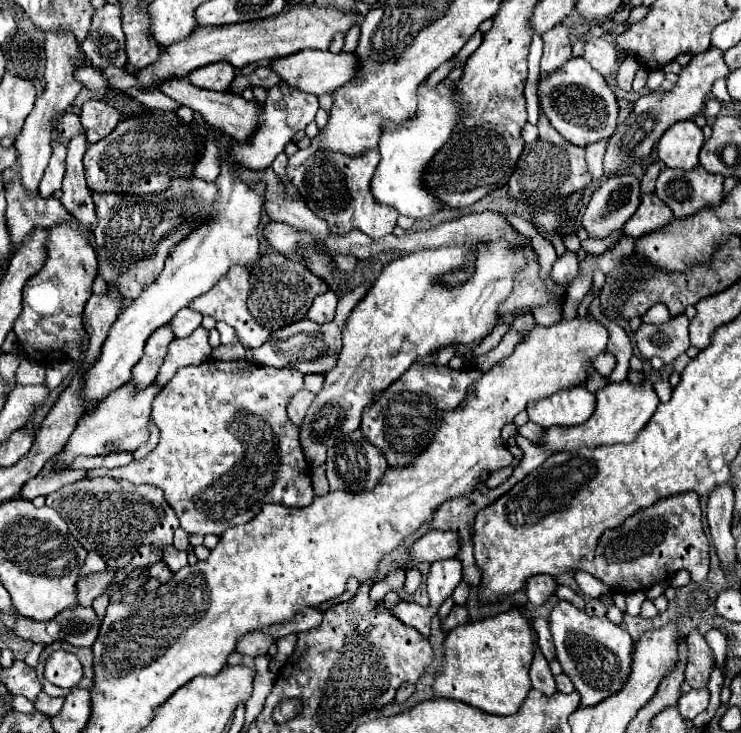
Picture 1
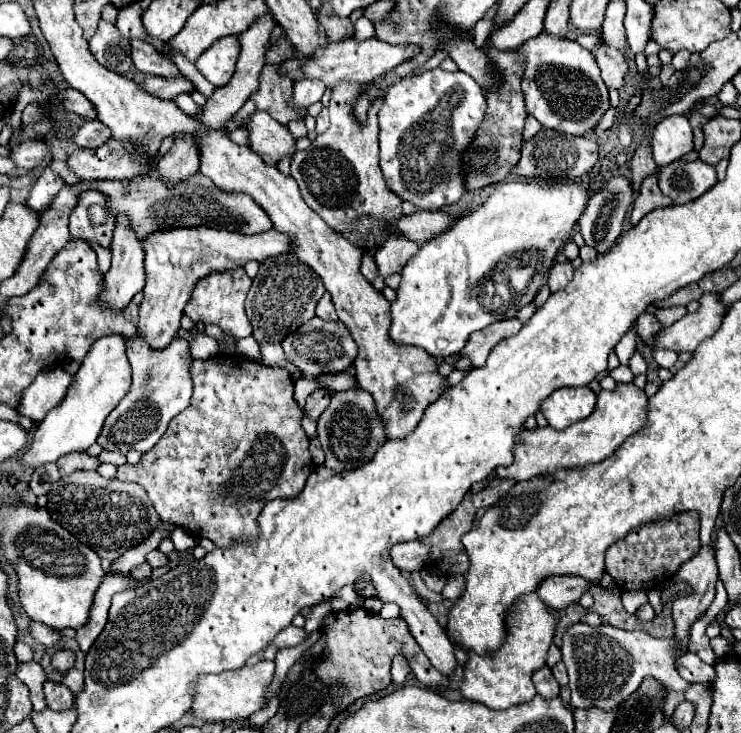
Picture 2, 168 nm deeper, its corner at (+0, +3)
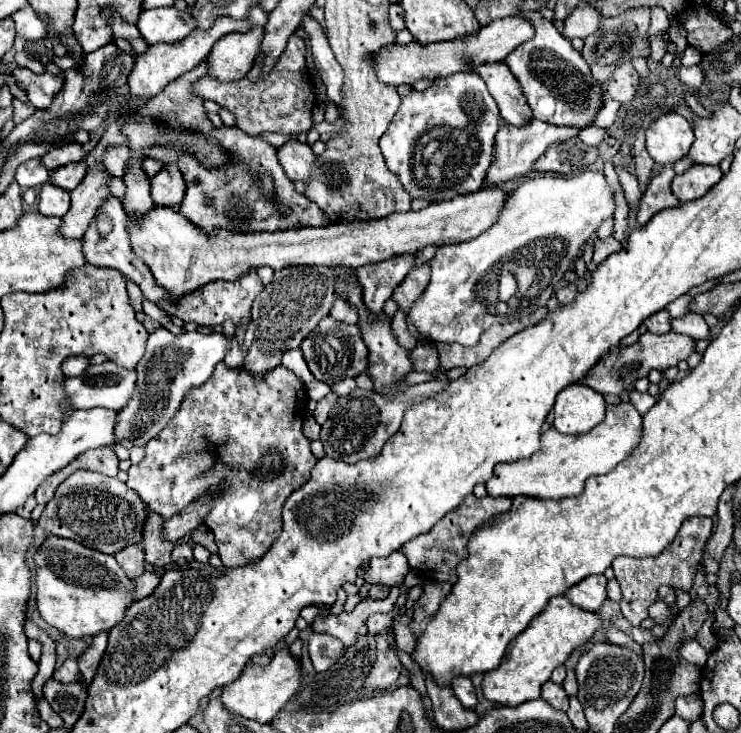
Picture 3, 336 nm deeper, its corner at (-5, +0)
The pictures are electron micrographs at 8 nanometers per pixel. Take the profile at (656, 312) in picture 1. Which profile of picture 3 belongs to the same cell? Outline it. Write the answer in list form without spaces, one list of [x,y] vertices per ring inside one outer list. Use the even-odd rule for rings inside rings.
[[[688,312],[681,319],[673,319],[671,327],[675,333],[683,333],[693,339],[707,339],[707,335],[709,335],[709,327],[703,321],[703,317],[693,312]]]

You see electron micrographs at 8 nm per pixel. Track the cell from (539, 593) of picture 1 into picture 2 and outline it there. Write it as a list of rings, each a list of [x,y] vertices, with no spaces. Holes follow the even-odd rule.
[[[550,576],[540,582],[536,594],[548,608],[560,610],[566,608],[568,604],[578,602],[588,588],[590,588],[588,580],[580,576]]]

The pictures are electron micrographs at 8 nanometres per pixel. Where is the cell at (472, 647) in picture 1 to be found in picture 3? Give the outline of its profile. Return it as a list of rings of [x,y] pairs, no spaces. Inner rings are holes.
[[[559,595],[549,601],[549,605],[529,623],[529,627],[517,635],[509,643],[507,655],[495,671],[489,671],[483,677],[483,695],[489,701],[497,701],[499,705],[515,707],[531,699],[539,699],[541,685],[549,681],[553,669],[557,665],[565,665],[571,653],[593,639],[595,633],[603,629],[603,617],[599,613],[585,611],[567,597]]]

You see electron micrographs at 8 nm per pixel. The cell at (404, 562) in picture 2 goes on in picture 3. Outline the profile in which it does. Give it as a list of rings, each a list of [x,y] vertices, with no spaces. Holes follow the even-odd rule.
[[[401,551],[391,553],[389,557],[373,557],[369,561],[369,567],[363,571],[365,583],[371,585],[397,585],[405,579],[409,571],[409,563],[405,561],[405,555]]]

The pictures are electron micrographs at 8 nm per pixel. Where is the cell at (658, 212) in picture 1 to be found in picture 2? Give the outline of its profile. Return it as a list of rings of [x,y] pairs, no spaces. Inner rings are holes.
[[[648,176],[642,182],[642,188],[638,192],[638,198],[634,200],[634,206],[632,206],[632,212],[630,212],[630,222],[632,224],[638,224],[648,212],[652,212],[656,208],[670,206],[670,204],[672,204],[672,200],[668,196],[664,196],[662,190],[658,188],[656,176]]]

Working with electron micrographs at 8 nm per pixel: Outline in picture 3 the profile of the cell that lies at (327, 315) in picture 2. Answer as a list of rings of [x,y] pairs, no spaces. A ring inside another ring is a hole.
[[[339,297],[331,309],[331,317],[335,317],[337,321],[345,321],[345,323],[357,323],[359,315],[357,309],[343,297]]]

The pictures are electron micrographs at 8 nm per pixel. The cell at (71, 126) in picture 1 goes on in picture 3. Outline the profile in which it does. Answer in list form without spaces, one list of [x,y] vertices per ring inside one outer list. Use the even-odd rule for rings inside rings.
[[[113,145],[113,149],[109,149],[109,153],[105,153],[105,167],[113,177],[123,179],[131,159],[133,159],[133,155],[131,155],[129,147],[115,147]]]

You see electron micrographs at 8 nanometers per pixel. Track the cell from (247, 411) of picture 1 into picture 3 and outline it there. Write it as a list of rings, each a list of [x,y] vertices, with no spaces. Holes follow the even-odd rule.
[[[217,363],[213,377],[199,387],[191,387],[171,423],[145,445],[145,459],[127,471],[127,487],[133,489],[151,511],[163,513],[165,519],[181,513],[209,489],[221,489],[205,523],[215,533],[223,565],[241,567],[259,559],[281,535],[281,507],[285,499],[309,481],[311,469],[317,463],[317,457],[309,449],[311,441],[301,429],[307,403],[307,395],[303,393],[301,377],[283,365],[255,379],[243,369],[227,369],[225,363]]]

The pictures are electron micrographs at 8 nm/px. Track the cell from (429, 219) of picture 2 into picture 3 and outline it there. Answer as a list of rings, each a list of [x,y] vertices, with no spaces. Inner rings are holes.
[[[489,187],[469,195],[457,195],[449,201],[431,203],[421,211],[393,213],[383,219],[331,223],[325,227],[299,227],[273,233],[263,231],[249,235],[219,231],[213,237],[201,233],[201,229],[185,221],[179,211],[155,205],[141,217],[127,213],[127,233],[133,253],[151,269],[157,285],[167,289],[169,299],[179,299],[183,293],[191,293],[209,281],[235,281],[249,273],[249,269],[263,265],[275,271],[289,265],[345,265],[357,269],[367,263],[419,251],[433,243],[463,243],[489,229],[503,211],[505,201],[507,193],[497,187]]]

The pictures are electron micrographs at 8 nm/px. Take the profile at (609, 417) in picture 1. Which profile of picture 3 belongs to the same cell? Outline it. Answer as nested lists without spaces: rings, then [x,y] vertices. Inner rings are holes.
[[[631,403],[609,405],[605,421],[583,433],[581,437],[565,437],[549,427],[541,433],[541,449],[527,459],[515,463],[501,463],[495,467],[493,477],[487,481],[491,497],[537,497],[537,499],[563,499],[579,495],[591,475],[603,475],[615,469],[641,439],[641,415]]]

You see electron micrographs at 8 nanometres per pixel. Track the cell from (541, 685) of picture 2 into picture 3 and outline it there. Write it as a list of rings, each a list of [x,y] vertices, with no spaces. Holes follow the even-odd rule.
[[[547,681],[541,691],[541,699],[545,699],[553,709],[567,711],[569,709],[569,697],[561,685],[553,685],[553,681]]]

